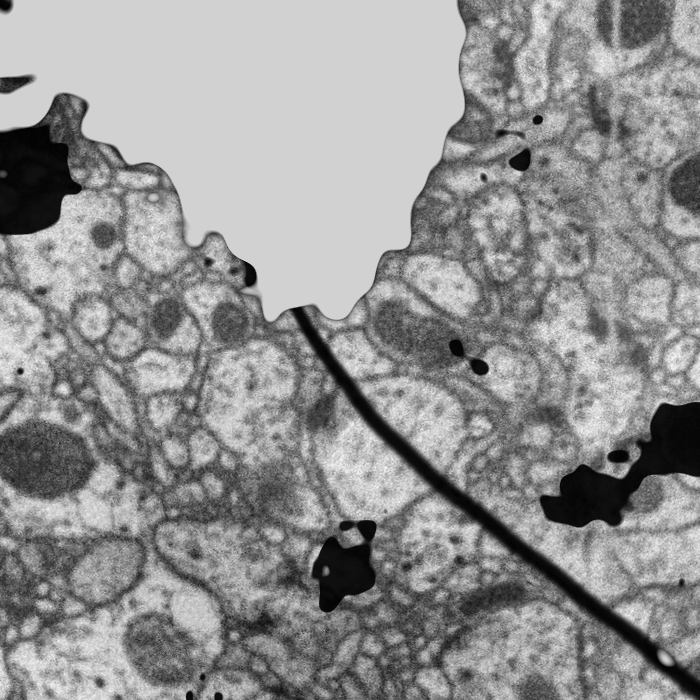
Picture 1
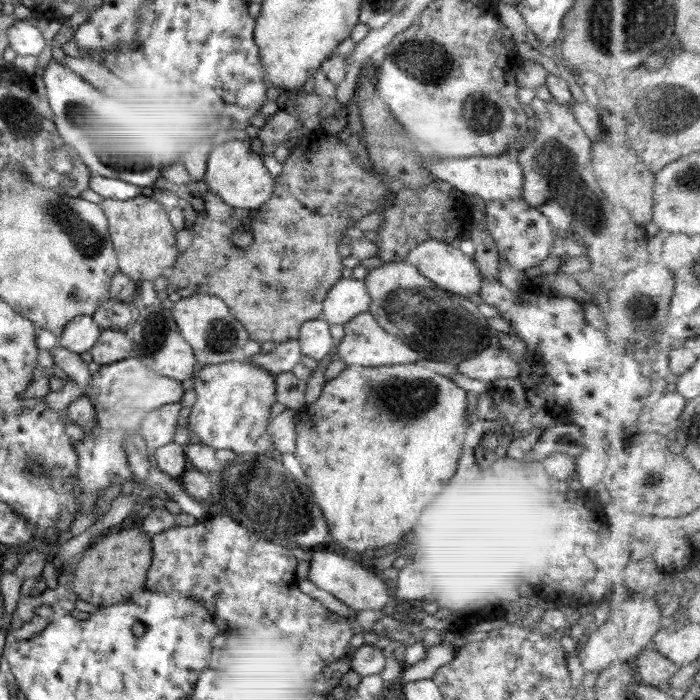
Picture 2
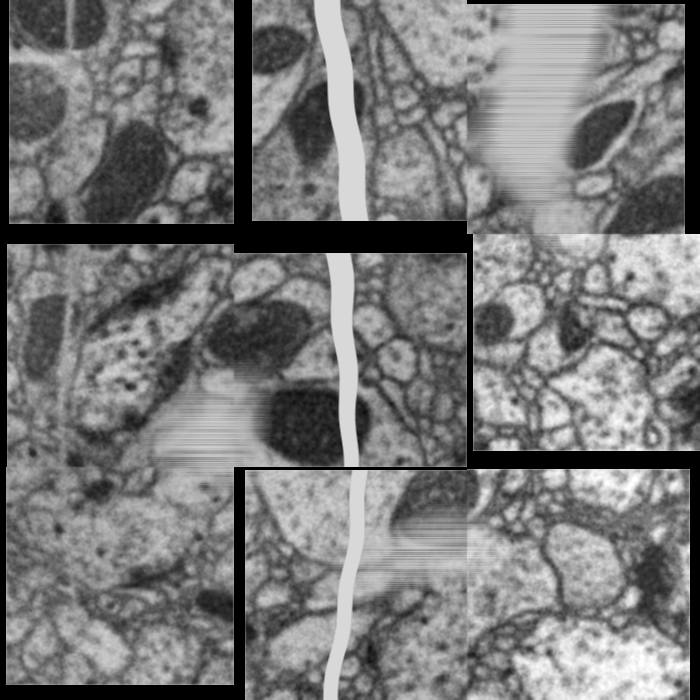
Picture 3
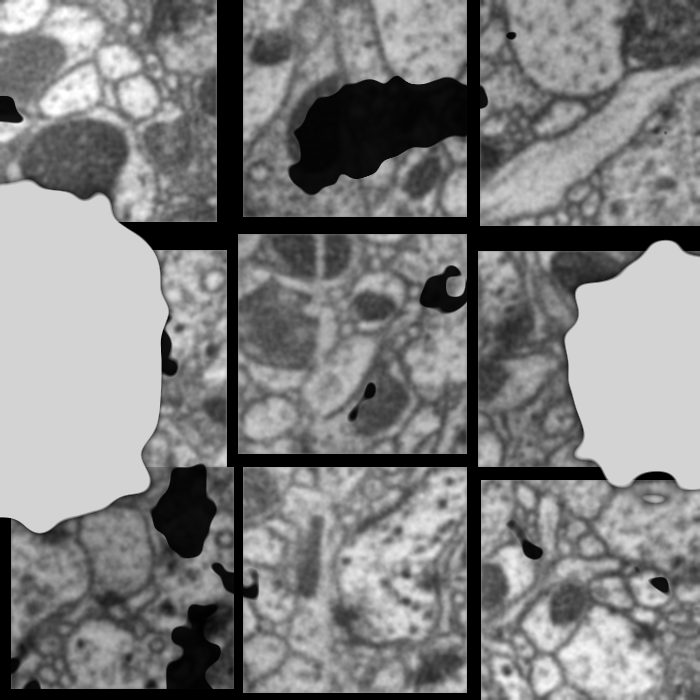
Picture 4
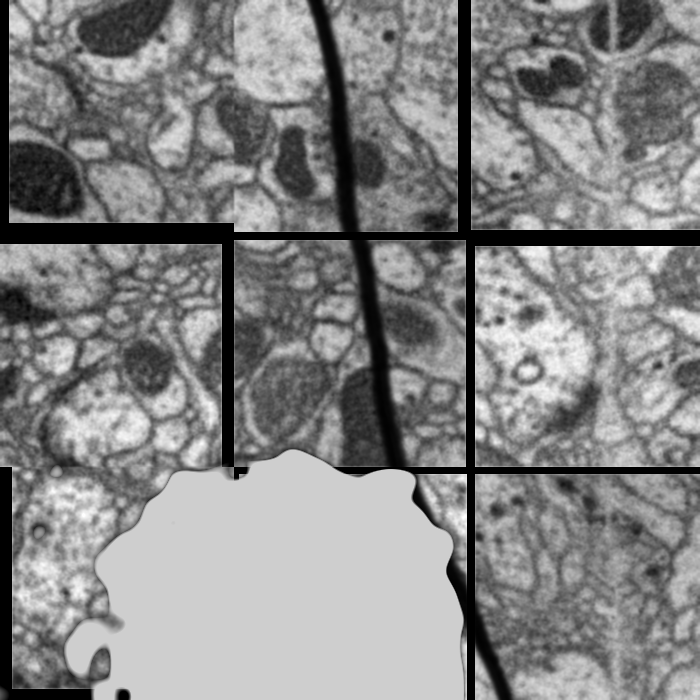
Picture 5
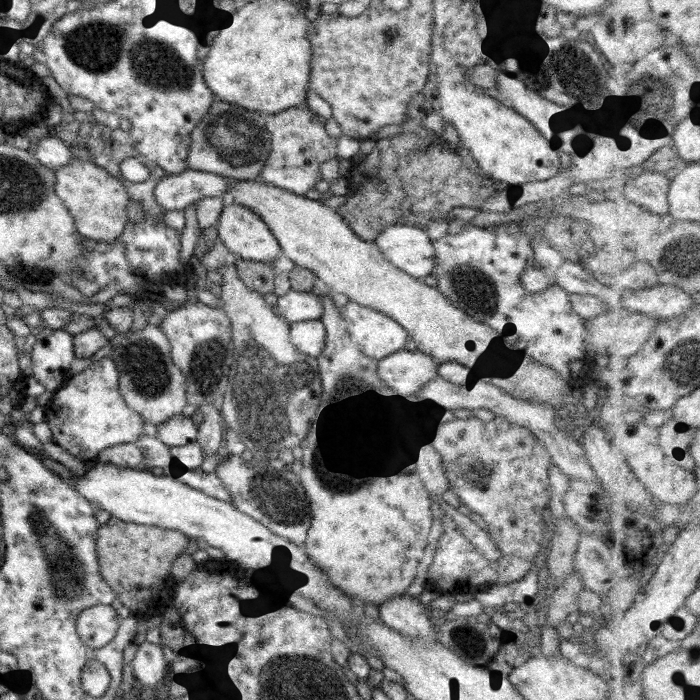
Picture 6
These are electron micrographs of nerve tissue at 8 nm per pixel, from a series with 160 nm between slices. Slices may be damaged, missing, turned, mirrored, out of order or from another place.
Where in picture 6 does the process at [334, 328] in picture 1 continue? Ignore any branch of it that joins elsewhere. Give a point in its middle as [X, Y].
[293, 307]

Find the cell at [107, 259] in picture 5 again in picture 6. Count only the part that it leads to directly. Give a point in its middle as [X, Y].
[98, 204]

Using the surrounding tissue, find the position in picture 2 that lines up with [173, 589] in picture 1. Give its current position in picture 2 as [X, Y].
[170, 592]

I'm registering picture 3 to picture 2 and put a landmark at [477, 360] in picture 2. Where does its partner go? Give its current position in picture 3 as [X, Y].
[218, 370]

